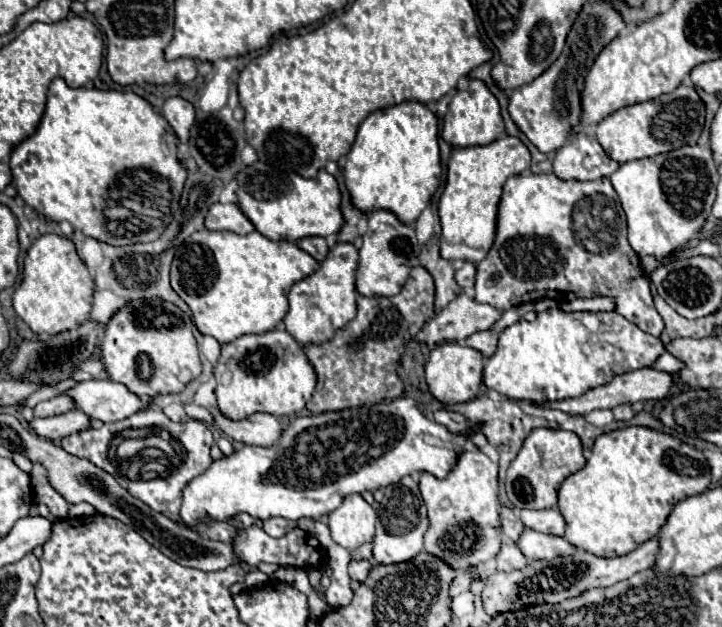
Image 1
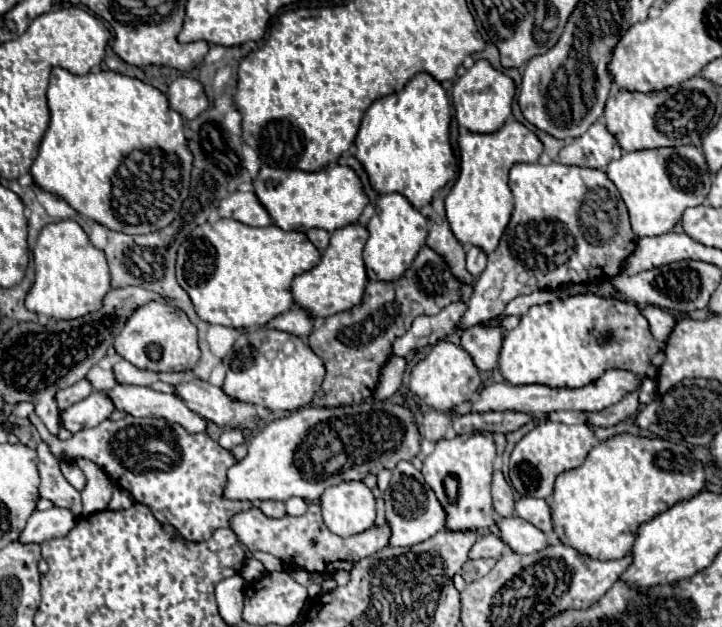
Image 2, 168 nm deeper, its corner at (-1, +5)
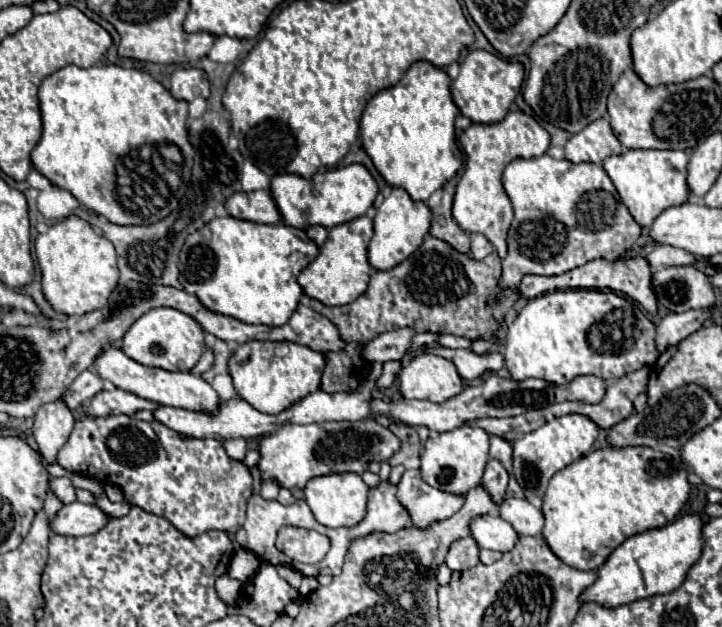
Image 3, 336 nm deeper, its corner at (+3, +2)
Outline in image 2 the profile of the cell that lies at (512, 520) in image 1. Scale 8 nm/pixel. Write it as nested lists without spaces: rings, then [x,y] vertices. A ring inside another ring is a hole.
[[[500,470],[492,476],[492,502],[498,516],[514,516],[514,492]]]

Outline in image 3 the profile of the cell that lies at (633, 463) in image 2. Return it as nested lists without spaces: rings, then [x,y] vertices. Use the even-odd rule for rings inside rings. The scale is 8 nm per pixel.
[[[604,447],[596,449],[572,465],[558,471],[550,483],[548,491],[544,495],[542,513],[546,517],[544,525],[544,539],[564,563],[568,563],[574,569],[582,571],[596,571],[606,563],[610,553],[628,537],[642,533],[646,529],[662,527],[670,523],[682,505],[688,501],[690,495],[690,483],[688,483],[688,471],[680,459],[674,459],[662,451],[656,451],[652,447]]]

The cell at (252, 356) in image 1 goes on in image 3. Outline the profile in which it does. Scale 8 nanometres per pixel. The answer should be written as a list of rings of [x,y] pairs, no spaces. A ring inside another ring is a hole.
[[[248,341],[242,343],[228,361],[228,371],[236,389],[236,395],[262,413],[280,413],[320,387],[324,371],[324,357],[310,347],[298,343],[274,343],[274,341]]]

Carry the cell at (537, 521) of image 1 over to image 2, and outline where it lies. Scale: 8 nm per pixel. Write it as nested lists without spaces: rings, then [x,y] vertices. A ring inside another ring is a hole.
[[[518,498],[516,502],[516,514],[530,524],[534,524],[542,532],[552,532],[552,516],[550,506],[544,500],[538,498]]]

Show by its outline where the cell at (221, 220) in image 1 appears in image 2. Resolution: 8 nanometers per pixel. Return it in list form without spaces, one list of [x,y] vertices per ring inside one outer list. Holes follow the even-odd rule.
[[[232,192],[218,206],[222,218],[232,218],[248,226],[270,226],[272,218],[254,192]]]

